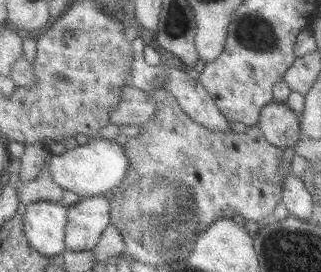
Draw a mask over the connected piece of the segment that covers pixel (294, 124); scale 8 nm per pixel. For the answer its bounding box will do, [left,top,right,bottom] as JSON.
[259,101,302,148]

